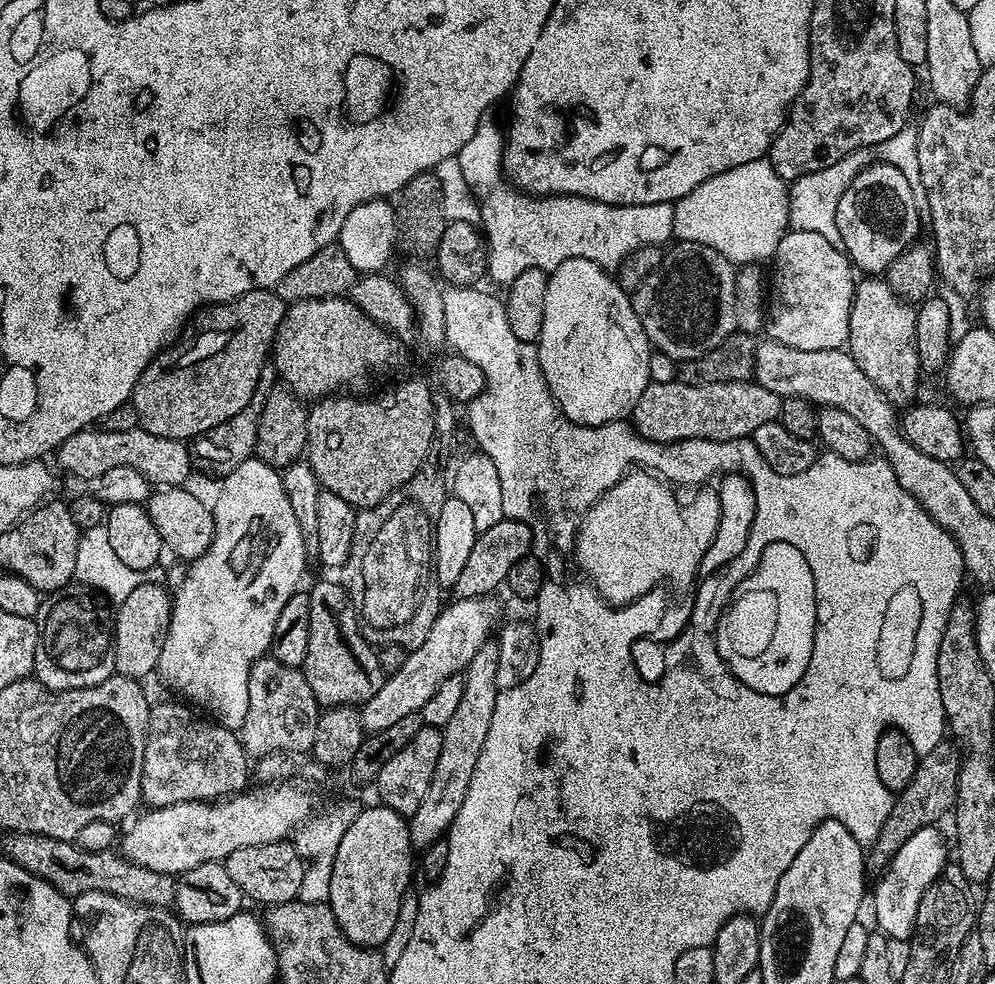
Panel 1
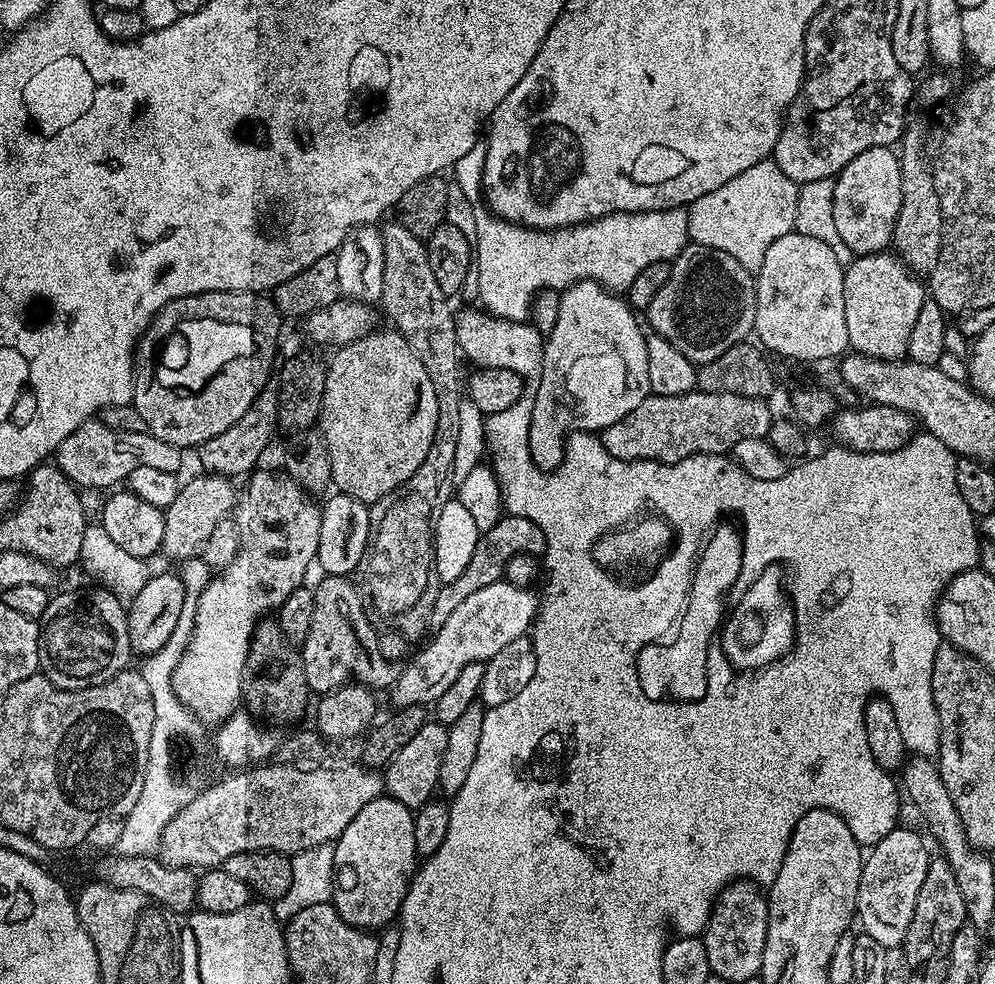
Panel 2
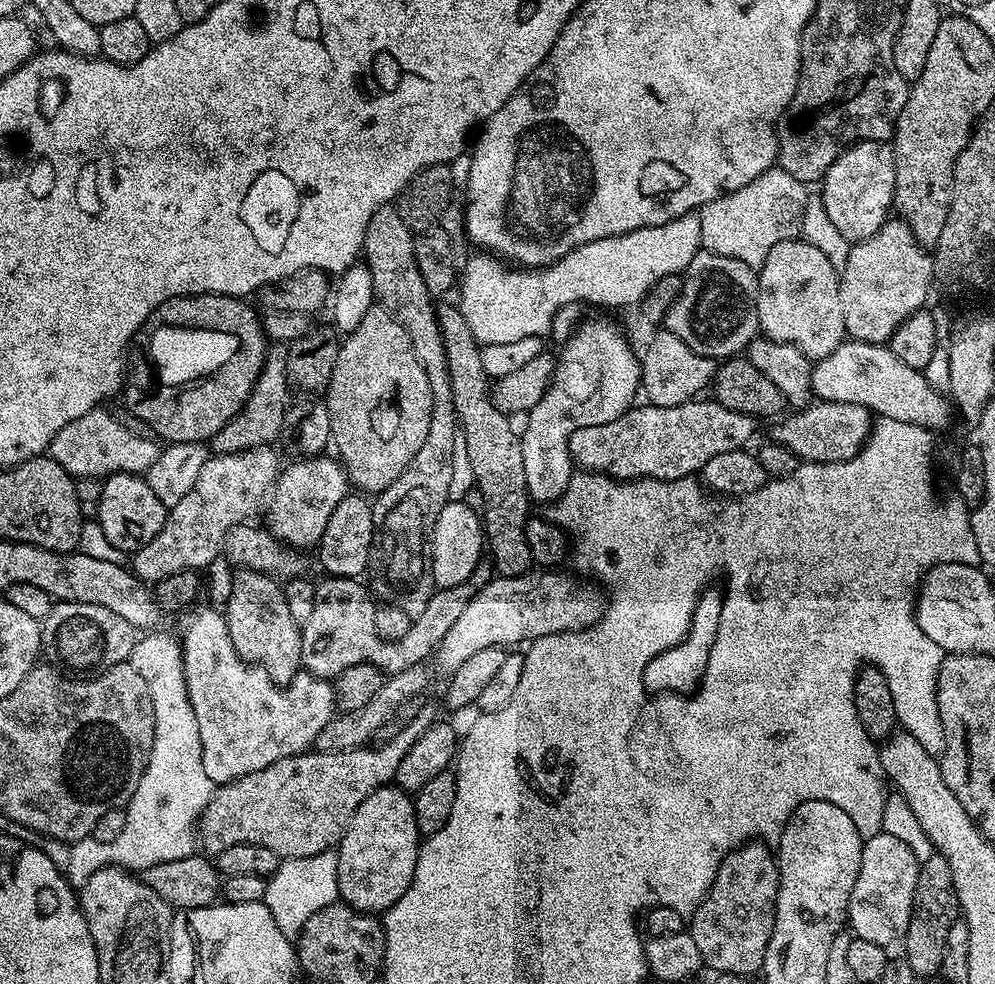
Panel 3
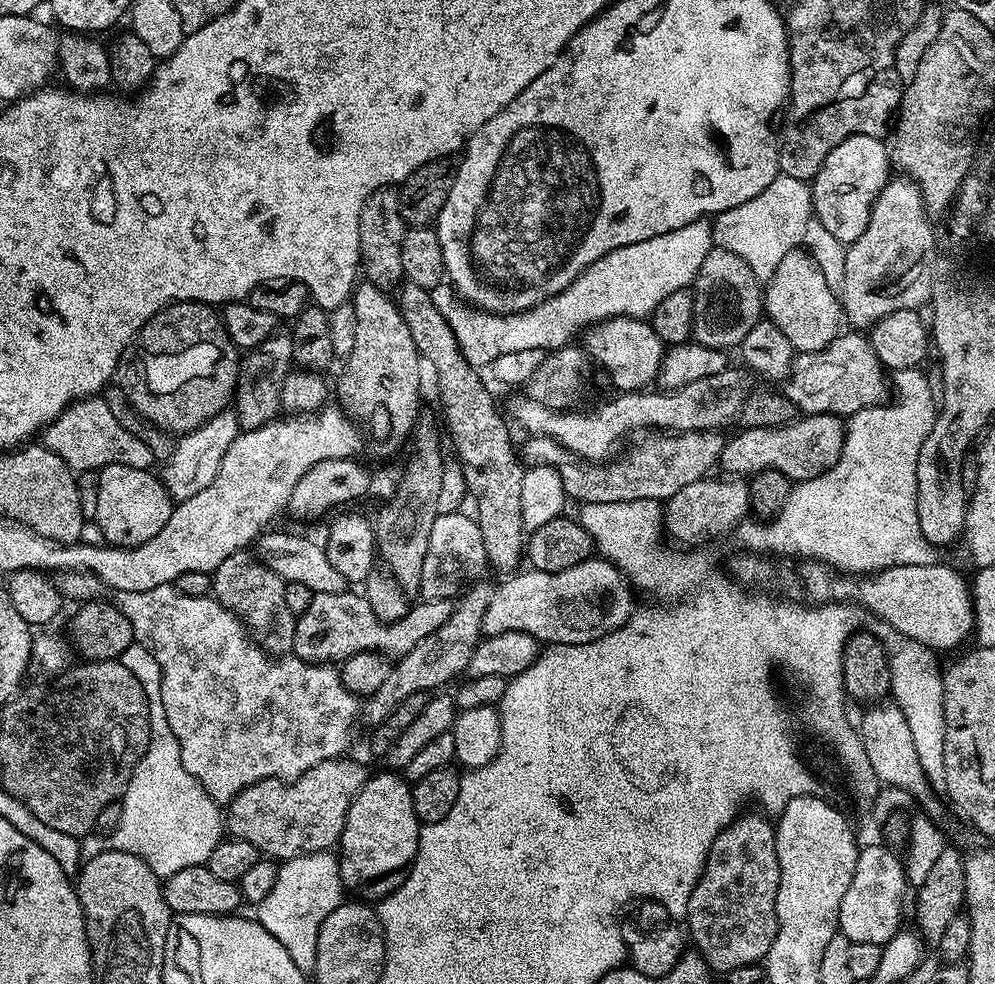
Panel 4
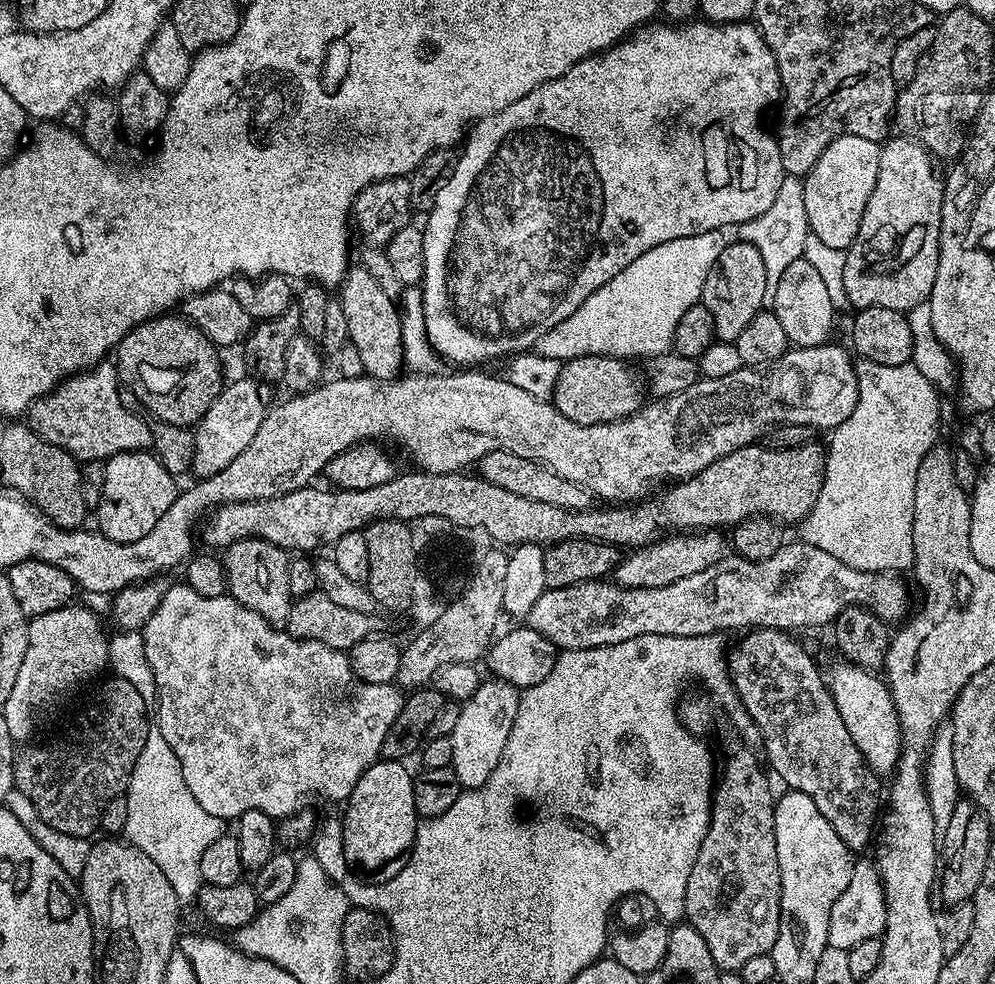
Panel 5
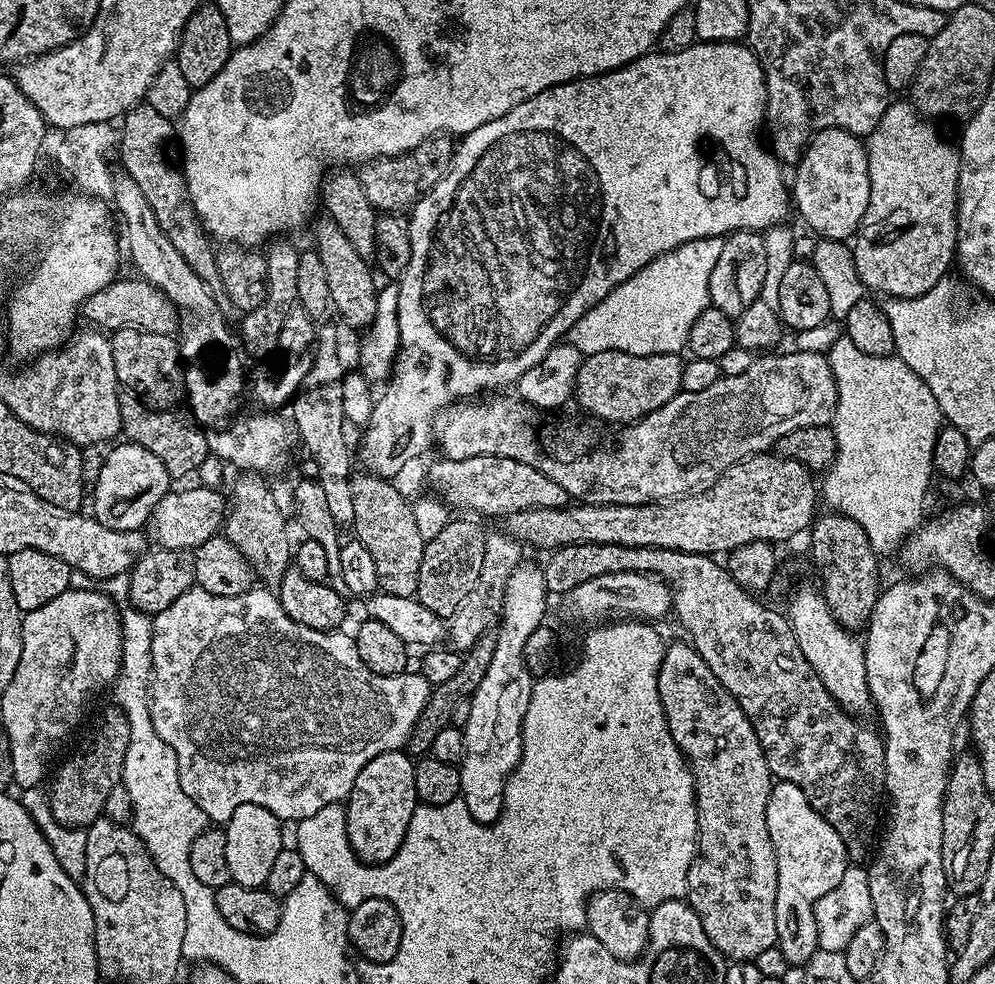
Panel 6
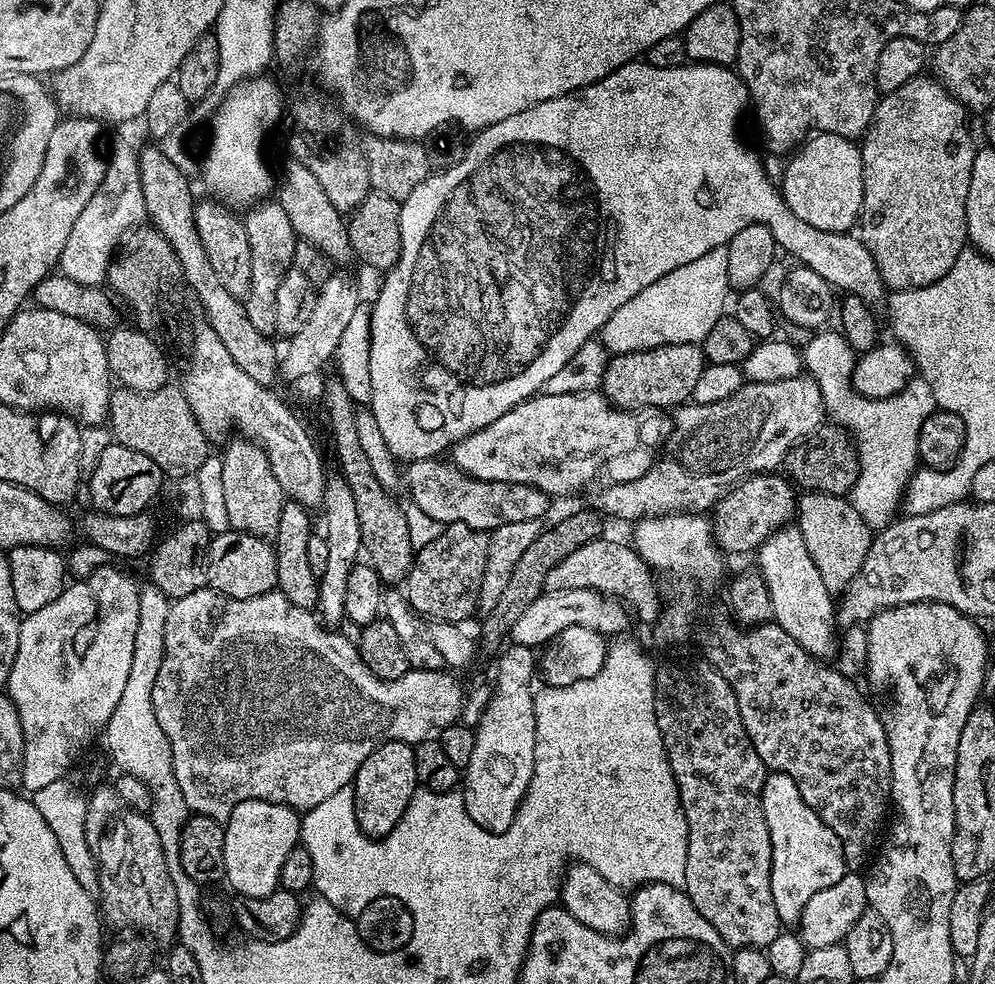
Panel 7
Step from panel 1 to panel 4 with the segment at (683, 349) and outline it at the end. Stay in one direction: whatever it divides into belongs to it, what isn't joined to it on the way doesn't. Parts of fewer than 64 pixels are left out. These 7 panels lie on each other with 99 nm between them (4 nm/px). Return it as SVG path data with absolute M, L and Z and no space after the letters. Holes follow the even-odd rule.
M713 247L702 262L694 281L694 326L695 343L702 347L723 350L739 349L740 343L750 334L750 329L762 318L762 284L754 270L730 254L730 250Z

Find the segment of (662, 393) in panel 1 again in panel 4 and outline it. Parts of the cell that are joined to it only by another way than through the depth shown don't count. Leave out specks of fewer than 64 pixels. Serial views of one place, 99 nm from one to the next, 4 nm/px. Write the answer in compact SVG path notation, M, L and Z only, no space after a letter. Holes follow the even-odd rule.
M719 431L711 432L678 432L675 434L648 434L641 444L636 445L630 452L608 463L585 462L575 455L569 453L568 449L561 448L554 440L549 440L546 436L538 436L529 439L528 452L541 463L554 465L561 476L565 486L565 494L568 498L580 500L581 505L597 504L598 502L620 503L634 502L635 500L658 500L667 502L671 496L678 494L678 490L683 490L685 486L690 486L690 482L698 482L709 475L708 472L713 467L717 467L720 455L726 443L725 437Z

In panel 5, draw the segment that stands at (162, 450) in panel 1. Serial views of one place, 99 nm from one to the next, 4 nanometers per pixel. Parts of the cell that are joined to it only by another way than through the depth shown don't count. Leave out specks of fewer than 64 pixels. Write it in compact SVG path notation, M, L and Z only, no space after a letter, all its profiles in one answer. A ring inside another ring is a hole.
M101 362L61 380L55 390L35 400L28 407L26 423L38 438L66 450L78 462L105 461L123 452L151 449L153 425L143 415L135 416L124 405L120 392L115 363Z

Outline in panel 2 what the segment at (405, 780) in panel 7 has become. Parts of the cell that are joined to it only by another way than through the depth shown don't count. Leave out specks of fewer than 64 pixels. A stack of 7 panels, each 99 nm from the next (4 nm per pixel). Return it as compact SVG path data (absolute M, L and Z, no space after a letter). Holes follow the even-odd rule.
M390 795L366 802L354 822L334 841L333 890L330 903L350 926L380 930L399 917L400 907L416 875L413 809Z

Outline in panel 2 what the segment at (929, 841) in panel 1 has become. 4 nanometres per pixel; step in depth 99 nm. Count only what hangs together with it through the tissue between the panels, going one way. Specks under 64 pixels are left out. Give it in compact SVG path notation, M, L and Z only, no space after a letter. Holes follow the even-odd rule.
M897 826L882 842L871 845L869 854L860 870L860 889L856 899L856 916L863 935L882 942L884 948L899 948L903 945L914 918L914 906L918 902L918 890L922 890L922 878L930 853L924 840L912 828Z

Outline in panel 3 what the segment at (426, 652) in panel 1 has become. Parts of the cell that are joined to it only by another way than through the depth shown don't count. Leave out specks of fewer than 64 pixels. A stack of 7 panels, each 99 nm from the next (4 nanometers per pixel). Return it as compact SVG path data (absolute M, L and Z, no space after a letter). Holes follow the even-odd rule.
M540 570L529 571L523 576L501 576L489 580L488 585L472 599L470 606L466 606L466 610L462 610L458 622L454 622L454 626L450 626L446 638L442 638L442 642L434 653L434 661L436 660L437 666L444 671L444 674L458 670L458 666L462 666L462 662L466 662L466 658L470 658L478 650L486 650L486 646L495 648L516 646L519 640L531 642L546 634L579 632L581 628L590 628L593 624L597 624L604 614L606 596L595 583L584 582L588 584L580 585L578 581L563 576L560 570L540 571L544 573L536 571Z

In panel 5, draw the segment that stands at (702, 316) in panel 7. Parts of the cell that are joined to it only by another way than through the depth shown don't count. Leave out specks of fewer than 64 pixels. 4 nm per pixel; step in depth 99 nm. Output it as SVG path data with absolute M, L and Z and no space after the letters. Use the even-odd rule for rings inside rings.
M710 230L706 234L674 238L670 242L662 242L662 246L654 246L654 250L646 250L646 254L642 254L642 258L634 258L634 262L630 262L630 266L626 266L626 270L618 270L618 274L614 274L614 278L610 278L610 282L606 282L604 286L598 286L598 290L594 290L594 294L590 294L590 298L586 298L586 302L582 302L582 306L578 306L578 310L574 310L574 314L570 314L570 318L558 322L558 326L554 326L546 334L542 334L542 338L538 338L534 344L534 350L542 358L554 358L561 362L582 358L583 356L614 356L617 358L632 358L628 356L655 358L663 356L664 353L667 353L672 348L674 330L678 330L678 321L682 319L682 314L686 314L686 310L690 310L690 306L701 303L706 278L710 274L714 262L718 262L718 254L722 254L724 249L726 243L726 237L724 236L725 233L721 230Z

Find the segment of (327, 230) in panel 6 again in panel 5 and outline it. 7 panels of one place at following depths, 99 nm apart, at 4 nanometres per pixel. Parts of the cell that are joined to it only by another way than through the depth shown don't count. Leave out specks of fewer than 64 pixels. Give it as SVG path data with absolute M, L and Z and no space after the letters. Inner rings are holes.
M363 266L349 267L343 282L338 286L338 299L343 313L346 314L344 325L348 328L348 340L356 348L365 373L374 380L385 382L399 377L405 367L405 360L404 325L397 301L378 287L370 270Z

